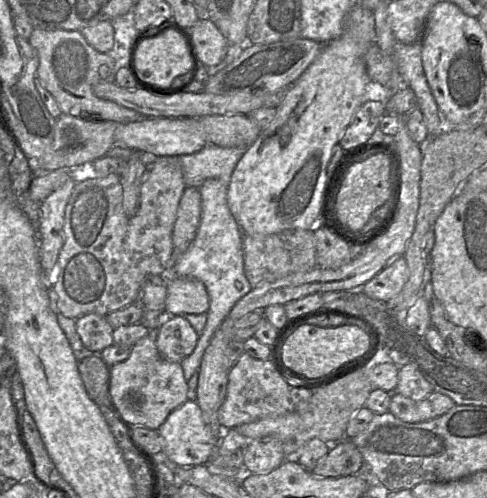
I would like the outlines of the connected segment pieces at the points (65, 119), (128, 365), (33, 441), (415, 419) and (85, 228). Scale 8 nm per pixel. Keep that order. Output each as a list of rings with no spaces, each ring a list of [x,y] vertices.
[[[62,113],[56,119],[53,141],[49,148],[38,160],[28,160],[34,175],[42,175],[63,167],[74,169],[106,155],[116,145],[114,133],[118,124],[116,121],[88,120]]]
[[[149,329],[148,335],[132,346],[131,353],[125,361],[110,366],[110,395],[112,402],[120,417],[132,424],[132,426],[146,426],[150,429],[158,429],[174,409],[190,398],[190,391],[181,364],[166,360],[157,349],[158,330]]]
[[[28,410],[25,411],[22,421],[25,437],[34,457],[36,473],[43,481],[50,482],[50,473],[56,467],[45,447],[36,421]]]
[[[436,391],[422,400],[392,392],[389,412],[404,422],[419,423],[439,417],[455,405],[450,397]]]
[[[159,157],[158,160],[146,171],[145,180],[142,183],[140,191],[139,207],[136,214],[129,218],[123,208],[123,188],[120,182],[120,176],[117,174],[109,174],[106,177],[87,178],[75,184],[70,199],[65,208],[64,214],[64,233],[65,242],[58,256],[58,261],[54,269],[53,276],[48,276],[48,286],[53,287],[58,296],[58,310],[65,317],[77,319],[89,313],[106,316],[111,312],[124,308],[125,306],[139,302],[141,296],[142,282],[148,275],[166,276],[171,272],[172,266],[169,266],[169,259],[172,254],[172,232],[177,217],[177,210],[180,199],[186,188],[183,173],[177,163],[175,157]]]

